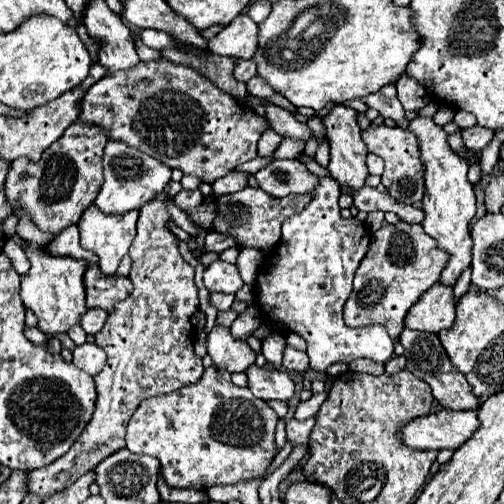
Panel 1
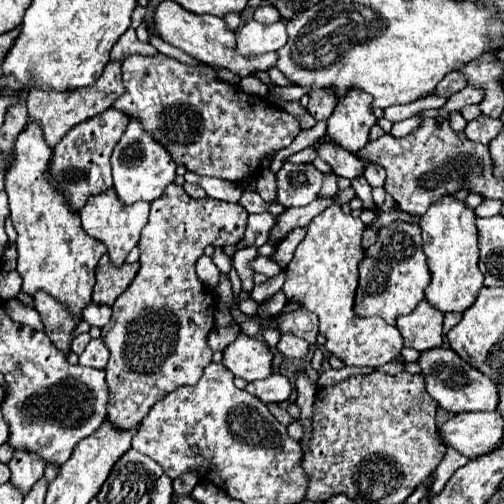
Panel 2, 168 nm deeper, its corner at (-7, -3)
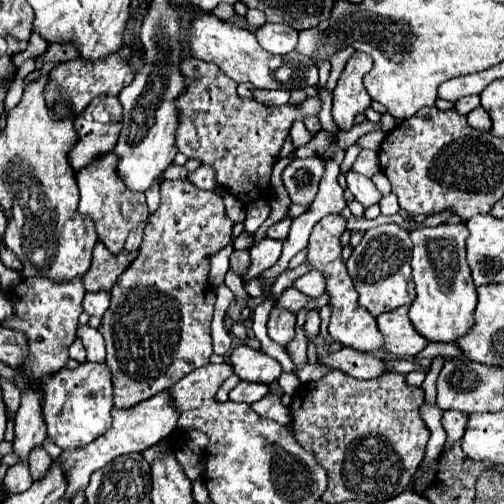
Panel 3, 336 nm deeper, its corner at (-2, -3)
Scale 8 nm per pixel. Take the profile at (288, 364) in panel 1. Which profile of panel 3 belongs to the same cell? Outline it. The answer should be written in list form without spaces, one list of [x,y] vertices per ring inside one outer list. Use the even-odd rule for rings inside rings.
[[[274,307],[268,319],[268,337],[278,345],[288,347],[288,343],[294,339],[294,333],[296,333],[296,317],[284,309]]]

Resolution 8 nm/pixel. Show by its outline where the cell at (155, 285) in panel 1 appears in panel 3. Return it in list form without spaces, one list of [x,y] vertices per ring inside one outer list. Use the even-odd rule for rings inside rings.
[[[188,179],[160,183],[160,205],[148,217],[138,257],[114,283],[110,307],[98,327],[106,341],[106,365],[112,373],[114,407],[130,409],[170,389],[170,385],[178,383],[190,371],[208,365],[212,355],[210,321],[216,301],[214,289],[208,283],[208,261],[212,253],[232,243],[232,227],[234,223],[228,219],[224,203],[214,191],[202,191]]]

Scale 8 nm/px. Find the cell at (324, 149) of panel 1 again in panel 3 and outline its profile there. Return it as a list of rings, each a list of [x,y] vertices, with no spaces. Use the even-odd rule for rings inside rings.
[[[266,237],[266,239],[262,239],[260,243],[256,243],[256,245],[250,249],[250,259],[252,259],[252,263],[250,263],[250,267],[248,267],[248,273],[246,273],[244,281],[246,281],[246,279],[254,279],[254,277],[258,277],[262,271],[270,269],[270,267],[278,261],[280,253],[282,253],[282,241],[274,241],[274,239],[270,239],[270,237]]]

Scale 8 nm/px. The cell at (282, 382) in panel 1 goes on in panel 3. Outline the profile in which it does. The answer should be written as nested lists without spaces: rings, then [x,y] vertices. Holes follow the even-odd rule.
[[[240,381],[232,391],[230,391],[230,399],[232,401],[242,401],[242,403],[254,403],[260,401],[264,395],[270,393],[268,385],[262,383],[248,383],[248,381]]]

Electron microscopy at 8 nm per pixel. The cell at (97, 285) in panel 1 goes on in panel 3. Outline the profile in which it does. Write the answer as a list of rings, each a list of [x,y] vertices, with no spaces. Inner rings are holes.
[[[100,241],[94,247],[94,257],[92,257],[92,265],[90,271],[84,275],[84,289],[88,293],[96,293],[96,291],[110,291],[112,285],[116,283],[116,279],[130,267],[130,263],[134,261],[136,253],[118,253],[112,255]]]

